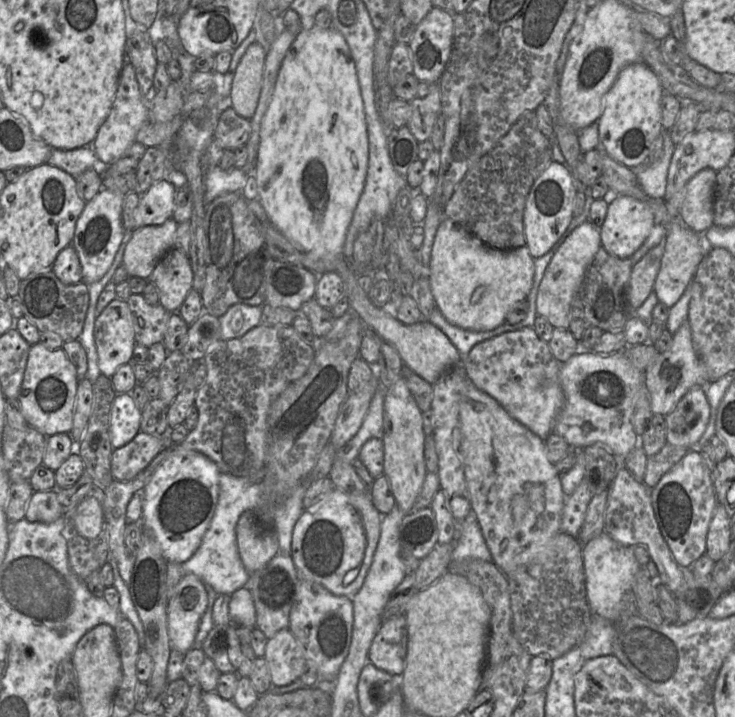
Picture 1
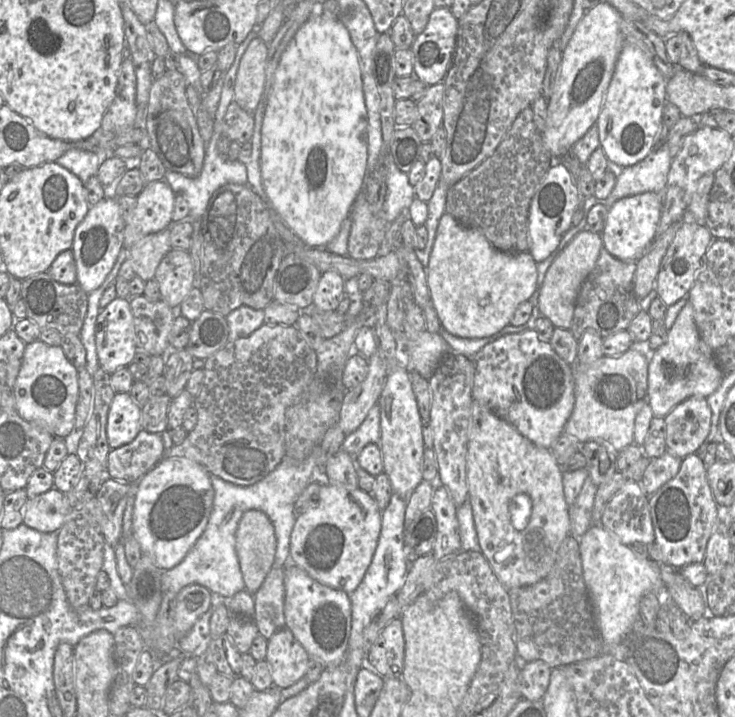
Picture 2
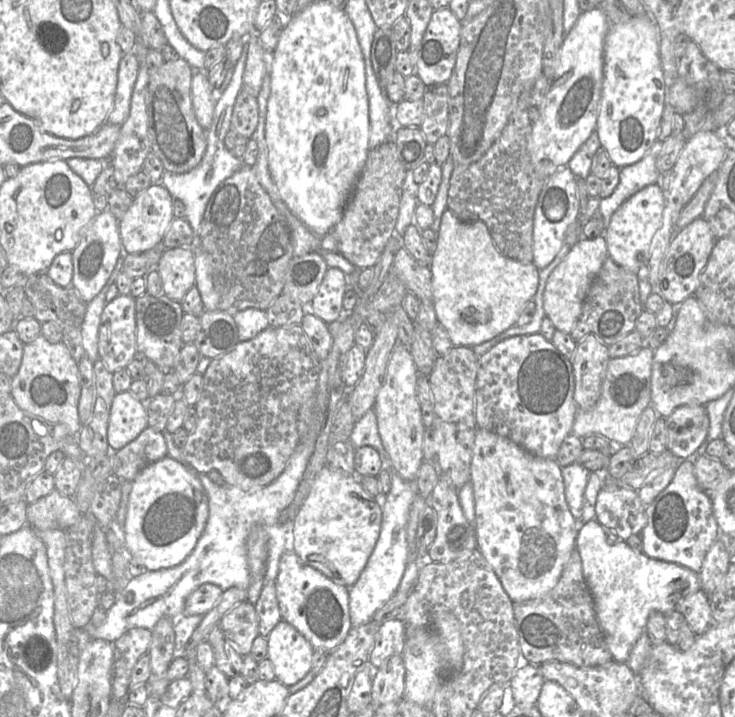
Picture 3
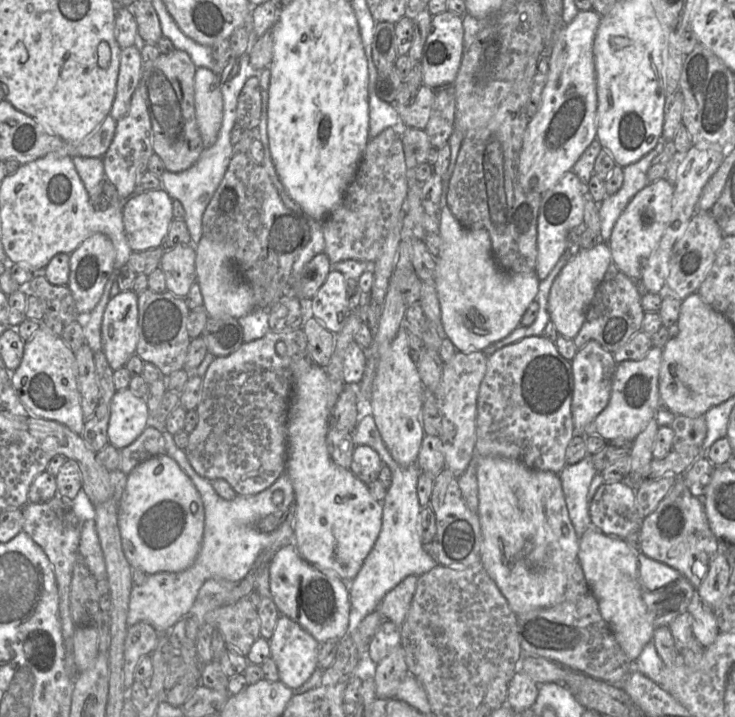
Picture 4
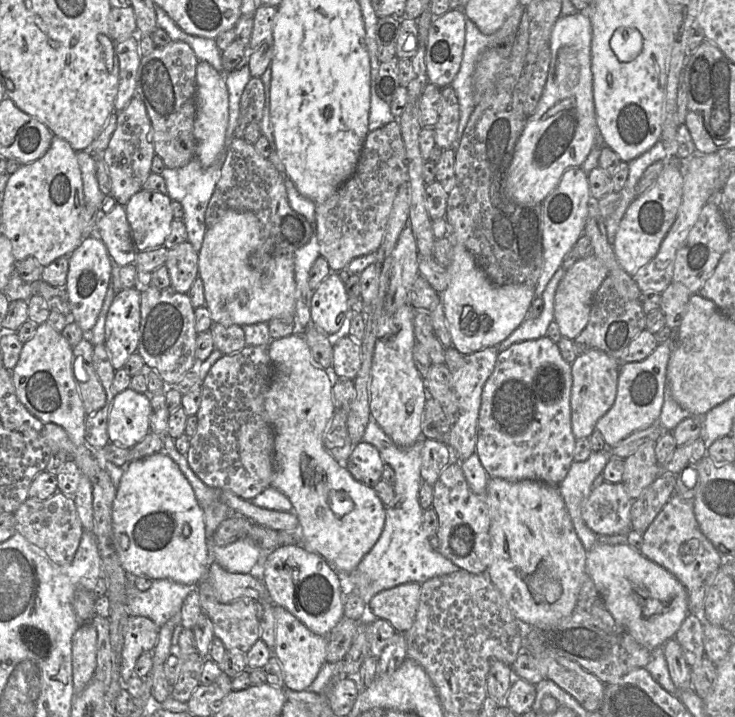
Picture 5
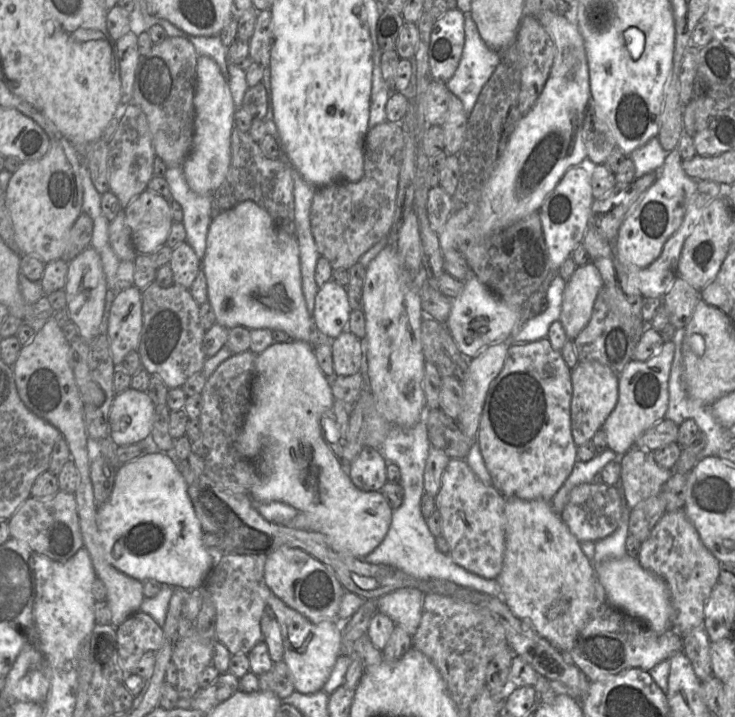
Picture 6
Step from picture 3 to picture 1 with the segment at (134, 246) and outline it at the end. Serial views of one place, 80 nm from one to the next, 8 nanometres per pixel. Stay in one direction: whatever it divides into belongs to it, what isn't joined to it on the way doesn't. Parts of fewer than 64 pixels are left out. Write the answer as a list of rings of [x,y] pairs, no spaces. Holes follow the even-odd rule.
[[[161,179],[142,194],[133,212],[134,229],[161,225],[171,218],[174,212],[176,190],[171,182]]]

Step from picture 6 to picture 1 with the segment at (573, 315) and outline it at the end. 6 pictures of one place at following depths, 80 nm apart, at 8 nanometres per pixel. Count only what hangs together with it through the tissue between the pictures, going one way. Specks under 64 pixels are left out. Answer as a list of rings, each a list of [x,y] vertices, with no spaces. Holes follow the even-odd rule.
[[[586,221],[572,231],[549,262],[538,288],[536,312],[554,328],[569,329],[573,297],[600,247],[600,228]]]

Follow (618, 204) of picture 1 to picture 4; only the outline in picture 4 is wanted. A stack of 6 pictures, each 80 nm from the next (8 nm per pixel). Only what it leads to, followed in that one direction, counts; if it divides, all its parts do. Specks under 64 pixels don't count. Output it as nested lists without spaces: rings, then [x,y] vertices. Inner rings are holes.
[[[664,177],[648,183],[627,204],[609,239],[612,263],[633,280],[640,280],[643,268],[659,243],[670,220],[674,185]]]

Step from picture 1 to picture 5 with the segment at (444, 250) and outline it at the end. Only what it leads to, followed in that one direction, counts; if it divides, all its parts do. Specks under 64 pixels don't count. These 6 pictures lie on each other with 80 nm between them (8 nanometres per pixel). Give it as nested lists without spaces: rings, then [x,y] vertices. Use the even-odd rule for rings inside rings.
[[[451,238],[453,254],[446,267],[448,286],[441,293],[441,303],[452,346],[463,356],[486,347],[497,347],[526,319],[535,287],[493,284],[467,248]]]

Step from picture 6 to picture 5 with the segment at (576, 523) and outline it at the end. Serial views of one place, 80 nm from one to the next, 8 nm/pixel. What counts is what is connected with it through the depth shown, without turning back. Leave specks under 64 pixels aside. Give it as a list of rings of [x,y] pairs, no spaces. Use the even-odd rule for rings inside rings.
[[[604,481],[592,488],[582,506],[587,527],[597,535],[627,534],[631,529],[632,500],[624,485]]]

